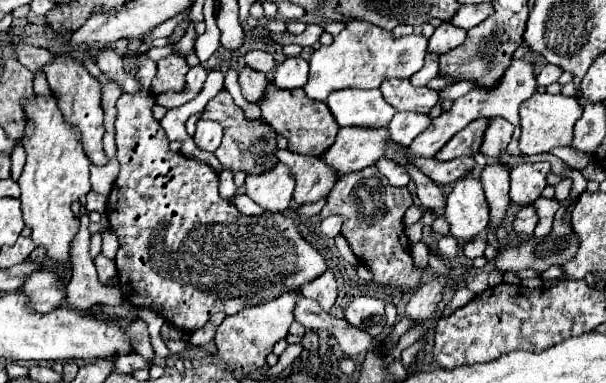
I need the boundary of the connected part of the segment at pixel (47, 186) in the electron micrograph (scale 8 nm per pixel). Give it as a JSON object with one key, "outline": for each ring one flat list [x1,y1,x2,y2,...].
{"outline":[[34,96,32,100,22,102,26,128,22,136,22,146,26,152,26,164,22,176,18,178,18,186,22,190,22,214,26,226,32,230,30,238,48,250,48,258,56,264,70,264,70,240,78,232,80,220,72,214,70,204,90,192,88,166,90,160,84,156,84,148,80,148,80,136,76,136,76,128,68,128,56,98,50,96]]}

